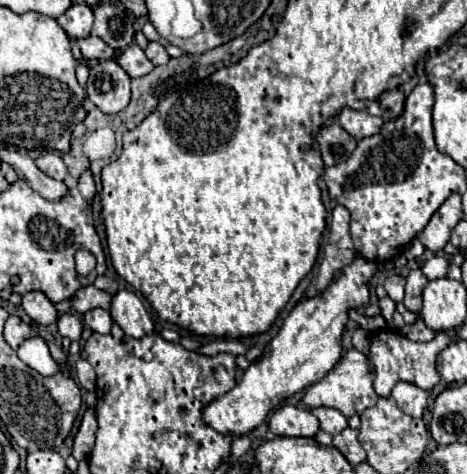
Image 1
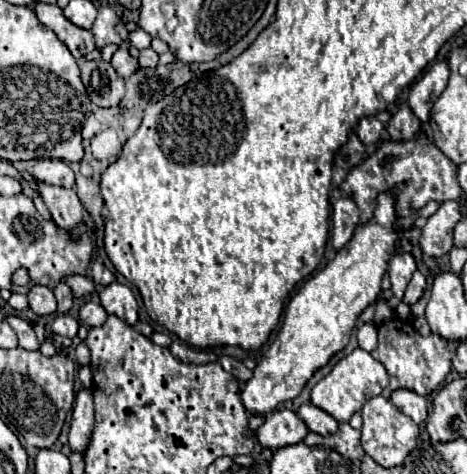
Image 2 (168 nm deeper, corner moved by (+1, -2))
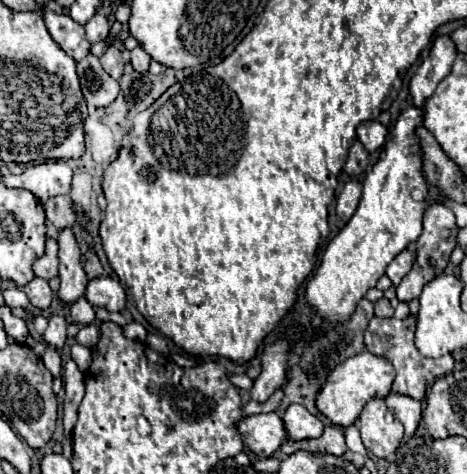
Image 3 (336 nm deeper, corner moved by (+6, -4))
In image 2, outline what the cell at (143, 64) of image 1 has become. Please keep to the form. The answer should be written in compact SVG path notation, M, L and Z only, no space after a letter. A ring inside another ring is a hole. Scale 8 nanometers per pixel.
M121 46L121 48L113 54L113 58L111 58L111 66L117 70L119 76L129 78L129 76L139 68L139 60L129 54L129 48L127 48L127 46Z

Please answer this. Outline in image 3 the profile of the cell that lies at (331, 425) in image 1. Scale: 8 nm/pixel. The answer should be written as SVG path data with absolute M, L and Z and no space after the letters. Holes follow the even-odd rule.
M290 404L282 420L284 420L288 440L318 438L324 430L324 424L300 404Z

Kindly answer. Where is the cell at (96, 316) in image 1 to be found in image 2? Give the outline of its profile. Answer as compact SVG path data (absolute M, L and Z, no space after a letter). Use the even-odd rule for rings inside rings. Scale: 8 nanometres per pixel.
M89 300L81 306L79 310L79 318L85 326L93 328L93 326L103 326L107 320L107 312L103 310L103 306L97 300Z

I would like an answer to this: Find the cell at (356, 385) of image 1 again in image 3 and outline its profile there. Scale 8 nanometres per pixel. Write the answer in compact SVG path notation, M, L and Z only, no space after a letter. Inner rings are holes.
M368 350L366 352L360 352L348 360L344 360L342 364L338 364L324 388L320 390L318 394L318 400L316 400L316 406L318 410L336 426L342 426L342 428L348 428L350 424L354 424L364 408L364 404L372 398L386 398L392 390L392 380L394 380L394 368L388 360L384 360L382 356L374 356L370 354Z

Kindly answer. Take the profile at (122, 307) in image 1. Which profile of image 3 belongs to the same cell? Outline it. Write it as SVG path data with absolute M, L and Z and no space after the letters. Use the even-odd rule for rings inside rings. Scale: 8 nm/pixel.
M98 276L92 278L86 286L86 300L92 306L98 308L106 308L110 312L120 312L126 304L126 294L124 288L120 286L118 280L110 278L110 276Z

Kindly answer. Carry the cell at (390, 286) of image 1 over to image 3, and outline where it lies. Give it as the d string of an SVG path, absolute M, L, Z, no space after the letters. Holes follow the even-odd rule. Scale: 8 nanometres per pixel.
M408 248L402 250L402 252L400 252L400 254L398 254L390 264L388 264L386 274L388 274L388 278L392 280L394 286L398 286L400 280L410 272L412 264L414 264L414 252L410 252Z

